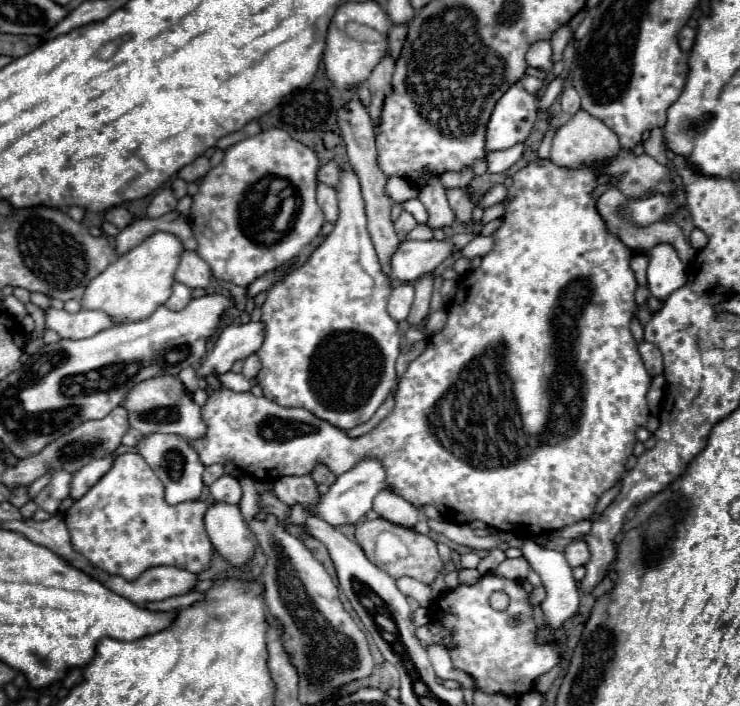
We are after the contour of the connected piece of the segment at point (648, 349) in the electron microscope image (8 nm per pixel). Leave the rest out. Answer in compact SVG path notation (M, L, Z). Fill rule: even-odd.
M643 341L643 343L639 343L639 353L641 353L641 359L649 373L663 373L663 355L657 349L657 345Z

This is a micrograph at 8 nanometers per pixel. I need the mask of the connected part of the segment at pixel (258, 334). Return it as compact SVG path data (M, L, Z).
M247 323L247 325L229 325L225 327L213 351L201 361L197 367L197 375L203 379L207 375L223 375L231 369L237 359L247 359L253 355L263 341L263 323Z

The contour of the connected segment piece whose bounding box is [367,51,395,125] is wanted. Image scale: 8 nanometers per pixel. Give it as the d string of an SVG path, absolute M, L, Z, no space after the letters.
M387 51L387 55L379 61L379 65L373 69L371 77L367 79L367 87L371 91L371 105L369 105L369 115L373 119L373 123L379 123L379 115L381 115L381 105L385 99L385 93L391 85L391 75L393 75L393 67L395 67L395 59L391 57L391 53Z

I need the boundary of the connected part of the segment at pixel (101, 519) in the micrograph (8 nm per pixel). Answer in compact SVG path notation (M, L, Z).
M123 453L115 459L113 467L81 499L71 505L65 523L71 533L71 545L77 553L81 553L95 567L107 571L109 575L121 575L127 581L135 581L143 571L159 565L171 565L191 573L207 571L213 563L213 545L203 521L209 507L209 499L193 499L177 505L167 503L165 487L145 463L145 459L137 453Z

